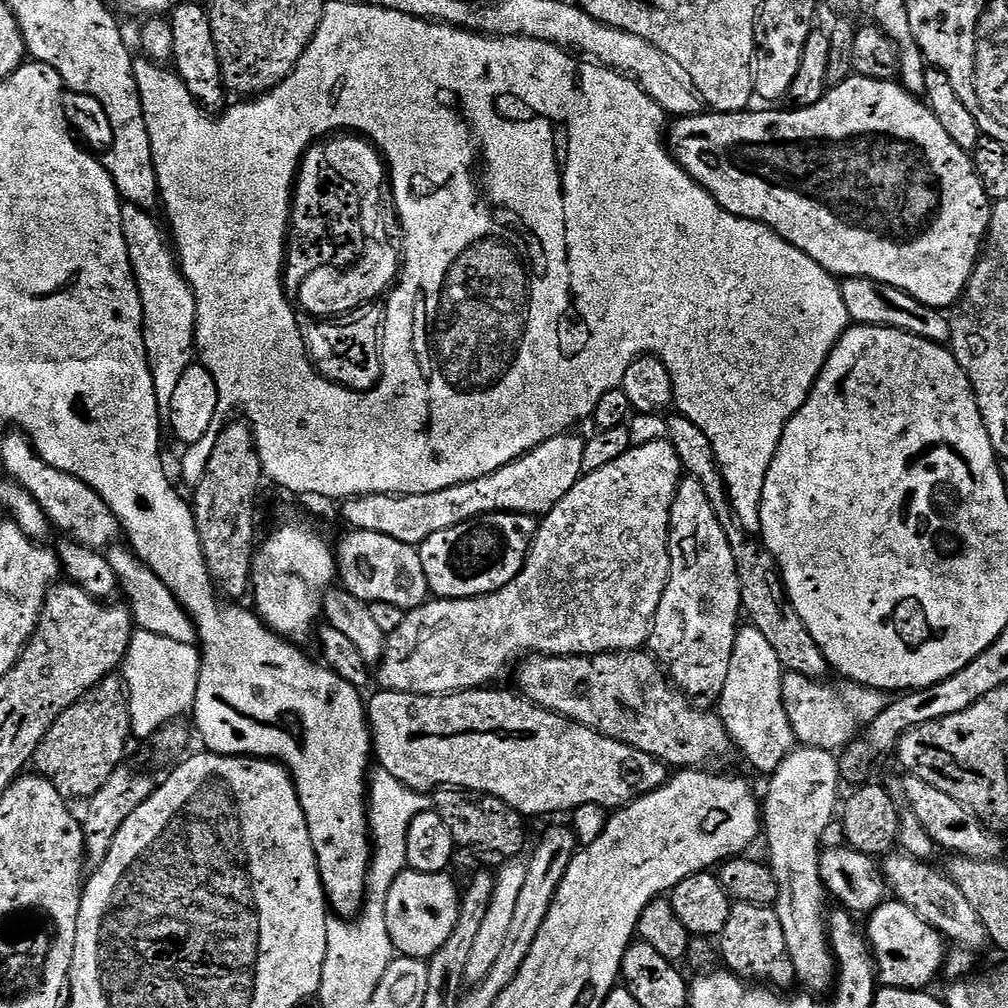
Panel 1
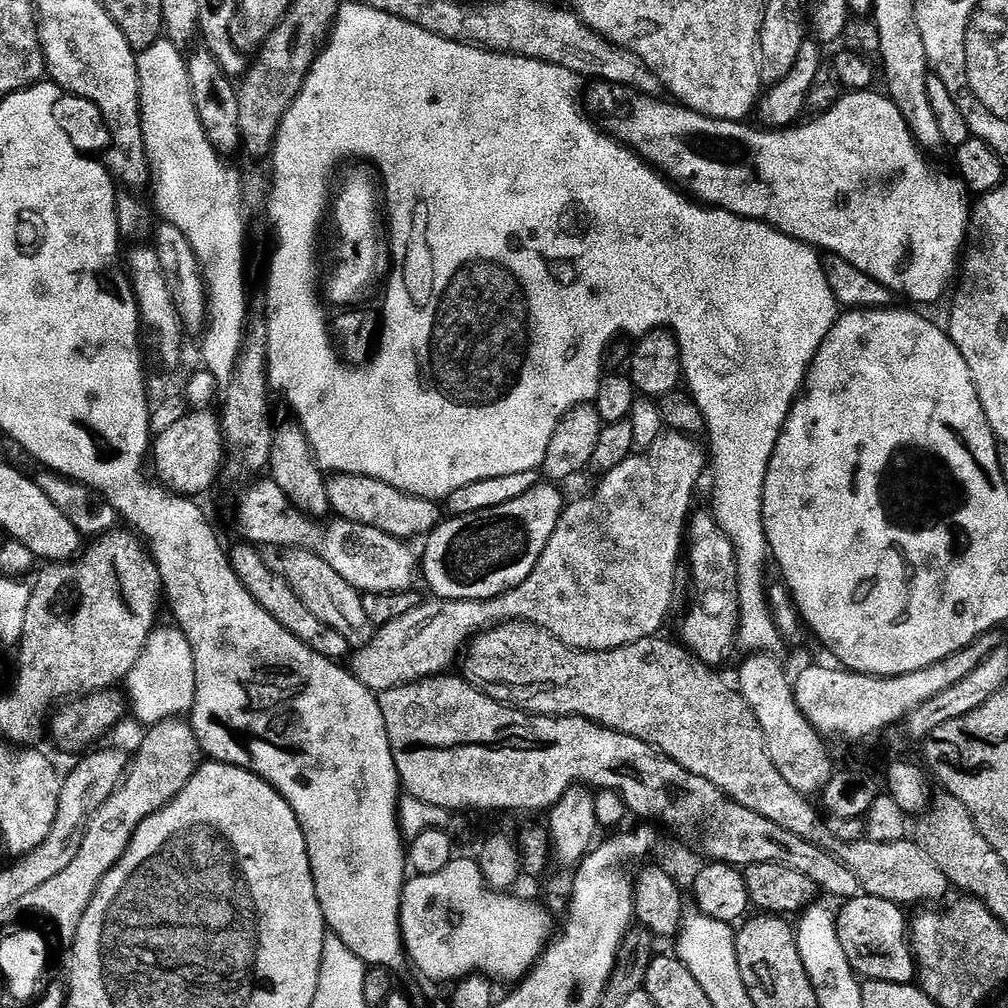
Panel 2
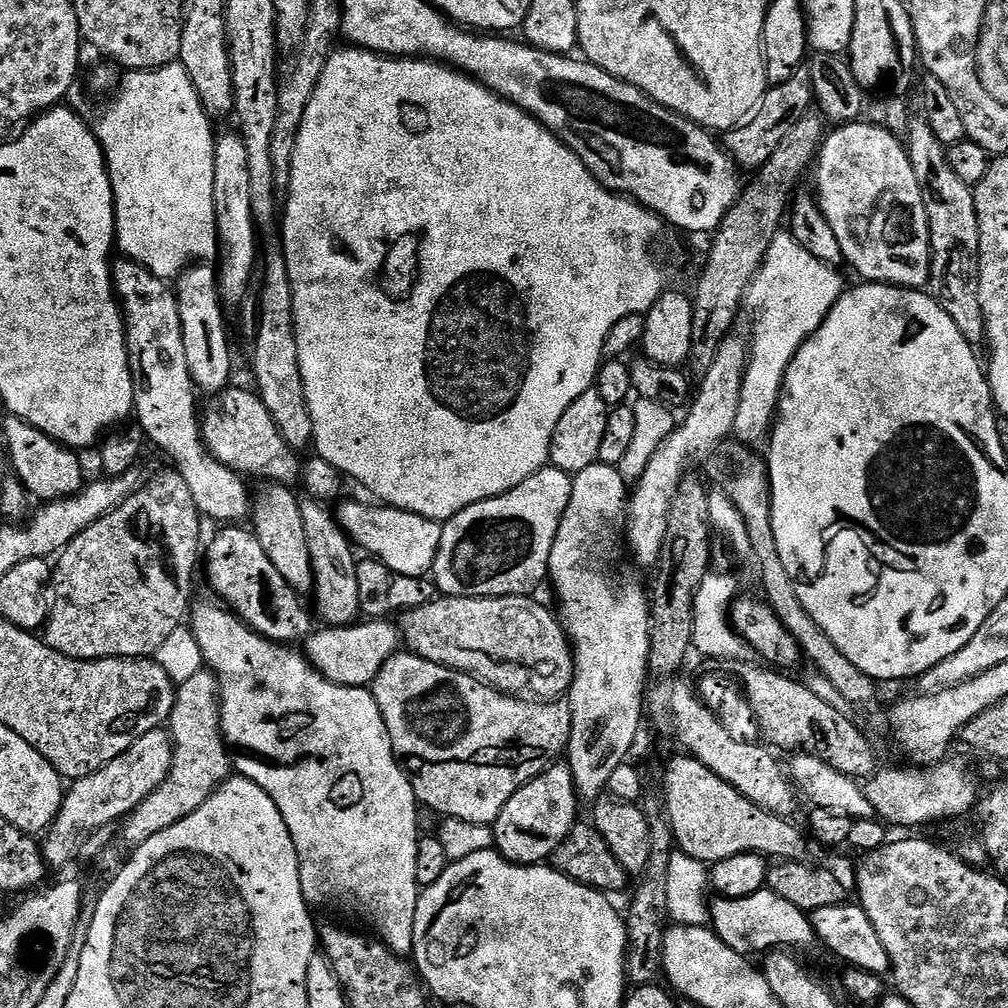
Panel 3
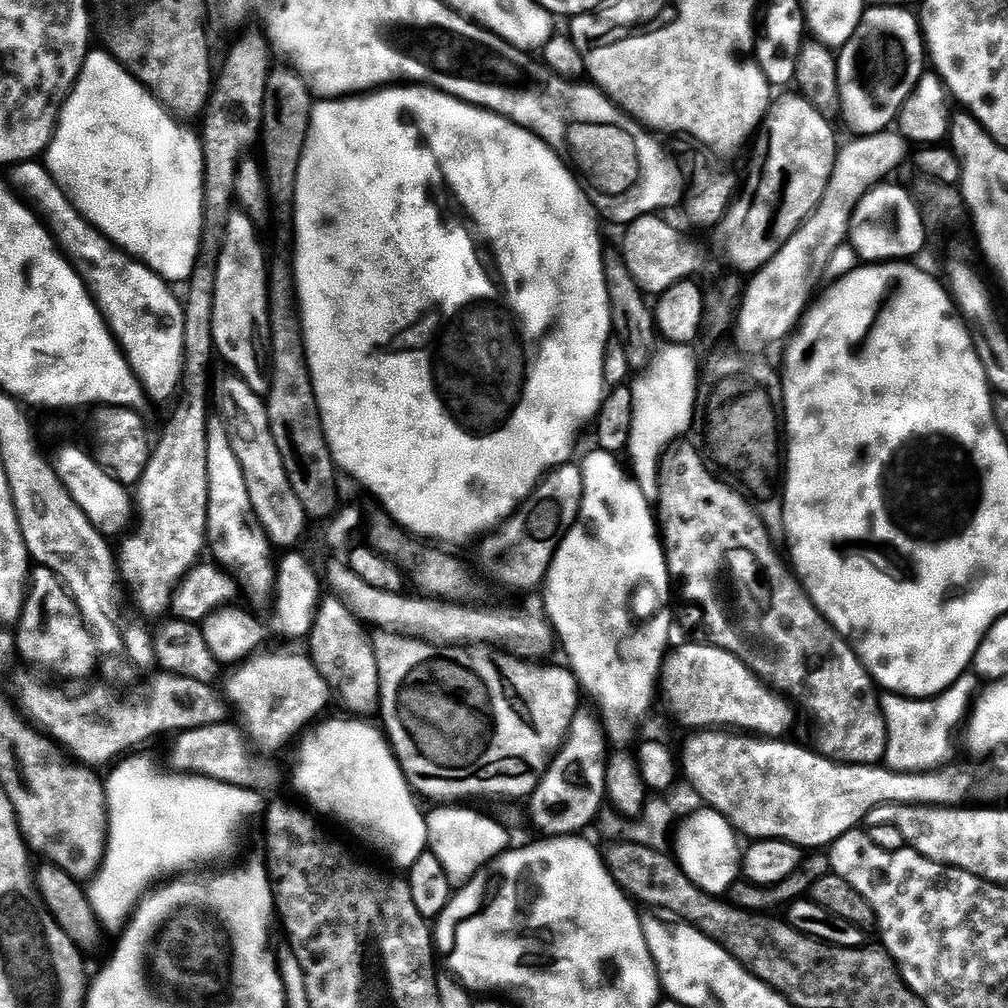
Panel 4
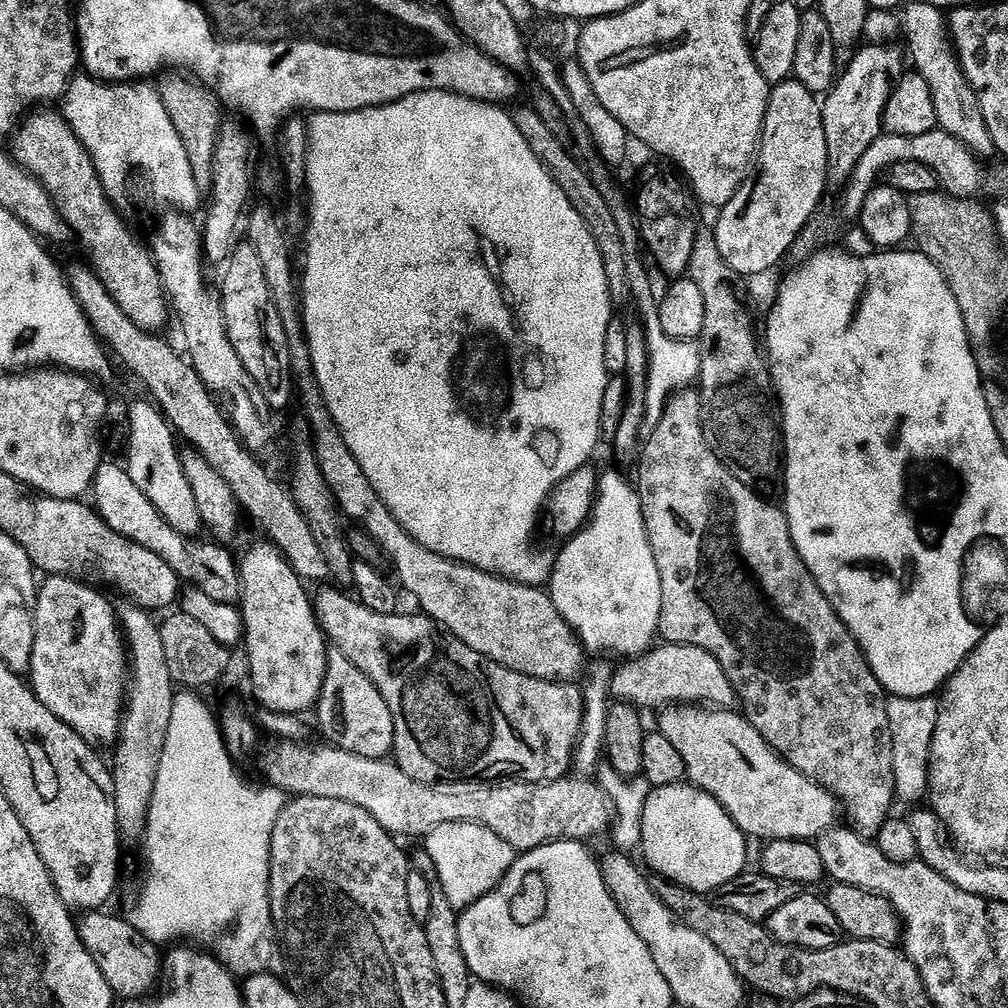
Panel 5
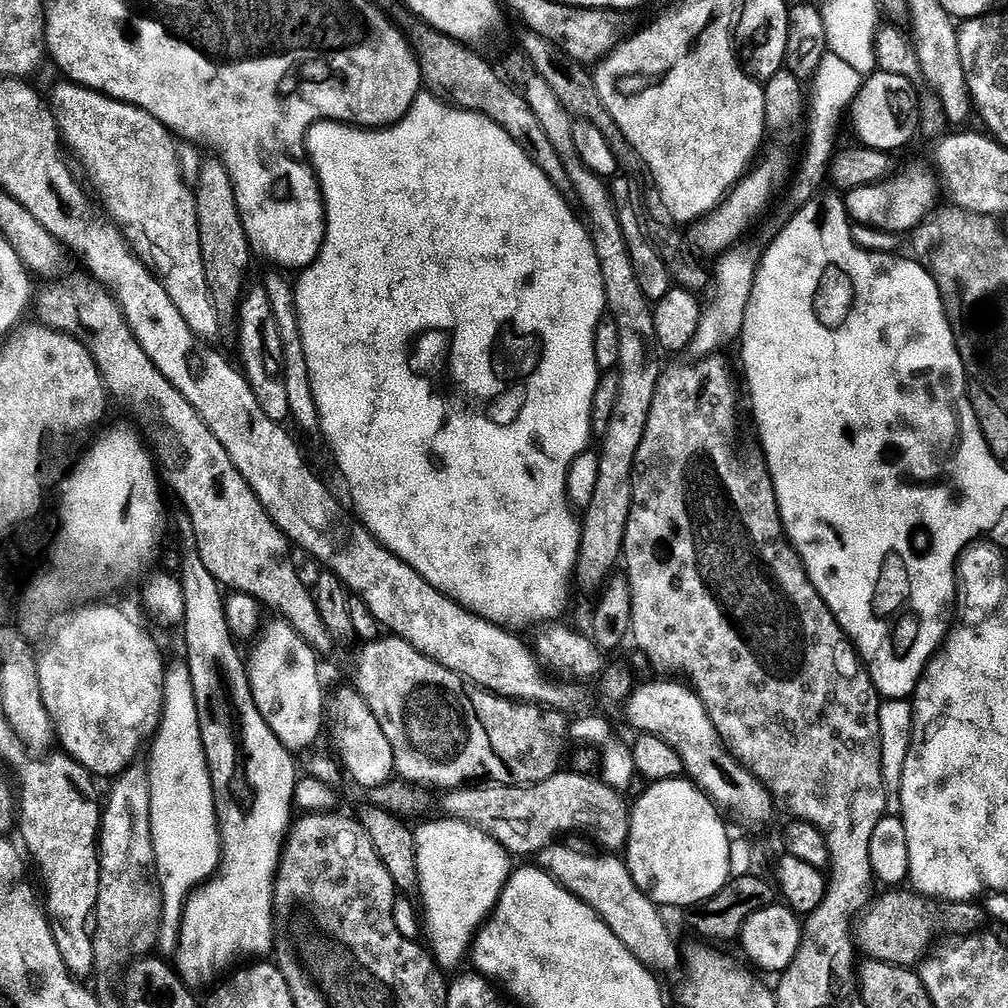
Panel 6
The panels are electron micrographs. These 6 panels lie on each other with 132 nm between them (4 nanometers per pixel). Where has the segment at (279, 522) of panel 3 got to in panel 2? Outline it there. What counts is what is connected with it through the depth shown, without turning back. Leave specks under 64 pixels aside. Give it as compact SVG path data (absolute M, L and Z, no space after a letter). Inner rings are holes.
M289 548L283 556L282 574L288 579L288 585L292 587L294 594L298 594L302 603L316 615L318 622L334 626L334 630L338 630L338 634L342 634L342 638L346 638L353 649L369 644L374 627L366 616L362 593L350 586L350 582L346 582L346 578L342 578L342 574L338 574L338 570L330 566L330 562L318 558L318 554L307 552L304 548Z

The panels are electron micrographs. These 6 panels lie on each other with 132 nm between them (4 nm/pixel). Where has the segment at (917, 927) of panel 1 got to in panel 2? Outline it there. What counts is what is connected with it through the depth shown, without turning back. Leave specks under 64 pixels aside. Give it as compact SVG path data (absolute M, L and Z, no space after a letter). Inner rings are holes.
M861 894L843 901L841 908L844 909L835 913L838 942L842 942L842 950L846 950L846 958L857 976L891 984L911 984L917 979L910 928L906 916L904 920L905 909L901 905Z

